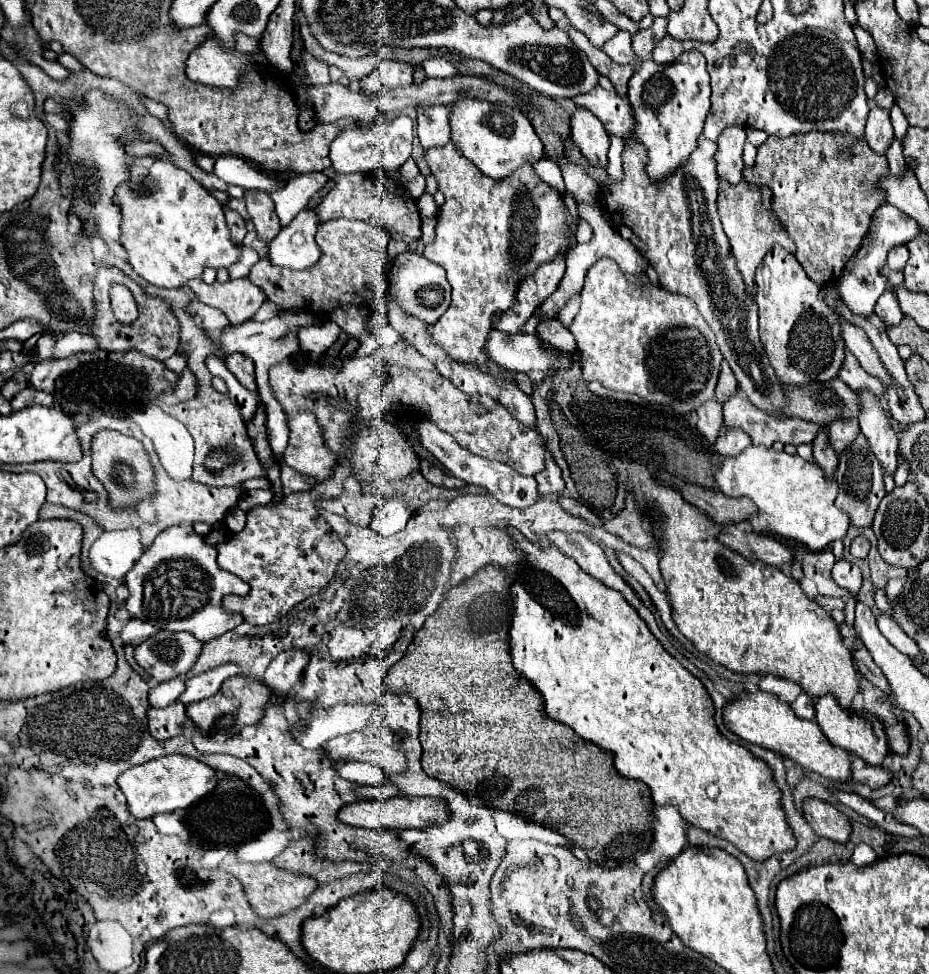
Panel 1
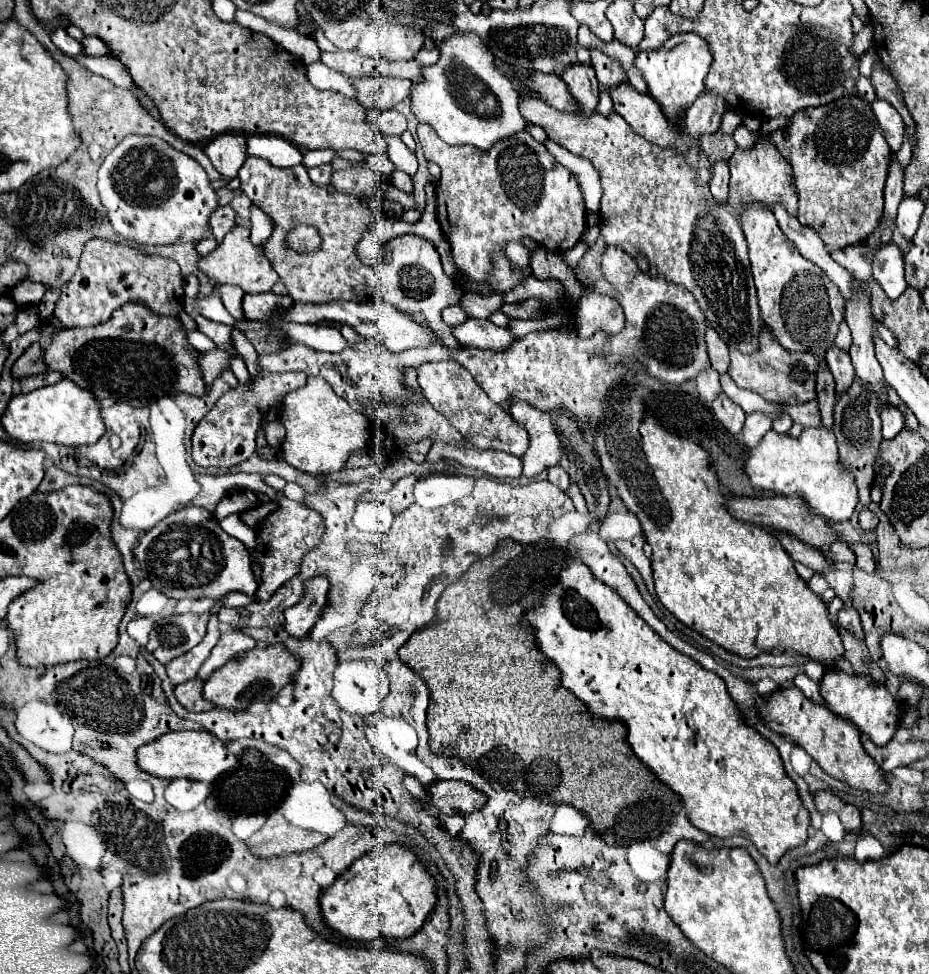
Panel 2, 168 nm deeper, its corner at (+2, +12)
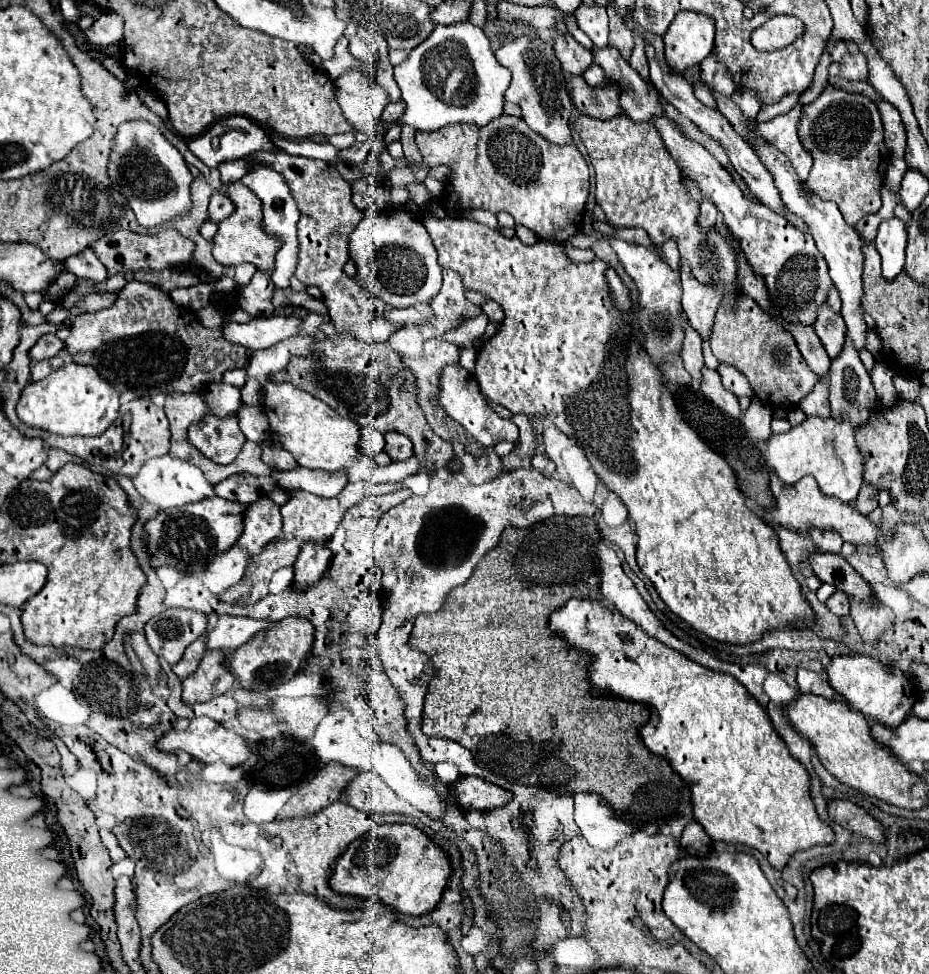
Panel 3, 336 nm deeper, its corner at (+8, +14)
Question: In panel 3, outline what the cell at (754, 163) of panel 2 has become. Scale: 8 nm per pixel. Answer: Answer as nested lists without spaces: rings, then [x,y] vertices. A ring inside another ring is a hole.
[[[796,104],[788,114],[782,114],[782,116],[776,116],[774,120],[770,120],[770,122],[758,124],[756,136],[760,140],[776,146],[778,152],[782,152],[790,160],[790,164],[794,166],[800,182],[806,182],[808,172],[812,168],[812,158],[802,148],[798,134],[796,134],[800,112],[802,112],[802,108],[800,108],[800,104]]]

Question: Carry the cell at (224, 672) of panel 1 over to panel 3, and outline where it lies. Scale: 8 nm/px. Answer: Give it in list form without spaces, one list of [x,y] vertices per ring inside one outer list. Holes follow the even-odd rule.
[[[220,616],[218,626],[208,632],[208,648],[210,650],[236,650],[244,642],[248,642],[254,634],[268,628],[266,620],[252,620],[240,616]]]

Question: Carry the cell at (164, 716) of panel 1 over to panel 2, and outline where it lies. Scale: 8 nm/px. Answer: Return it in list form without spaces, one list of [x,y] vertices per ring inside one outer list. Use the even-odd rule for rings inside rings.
[[[192,678],[180,686],[176,686],[174,694],[176,698],[180,700],[180,704],[186,708],[186,710],[192,710],[192,712],[204,712],[204,710],[212,710],[216,708],[216,704],[212,704],[210,700],[206,700],[202,696],[202,686],[204,686],[204,680],[202,678]]]

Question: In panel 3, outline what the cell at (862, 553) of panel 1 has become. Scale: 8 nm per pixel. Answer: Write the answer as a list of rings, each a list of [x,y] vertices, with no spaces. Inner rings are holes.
[[[864,484],[856,498],[856,510],[860,514],[870,514],[876,508],[878,508],[878,488]]]

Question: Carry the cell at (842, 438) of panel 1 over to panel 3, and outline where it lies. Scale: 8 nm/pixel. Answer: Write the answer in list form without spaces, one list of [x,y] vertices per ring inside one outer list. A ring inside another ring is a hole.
[[[824,304],[818,310],[818,318],[816,318],[814,330],[816,330],[818,338],[822,340],[828,356],[832,360],[838,358],[838,354],[842,352],[842,340],[844,340],[844,332],[846,332],[846,326],[844,326],[842,316],[840,314],[834,314],[828,308],[828,304]]]

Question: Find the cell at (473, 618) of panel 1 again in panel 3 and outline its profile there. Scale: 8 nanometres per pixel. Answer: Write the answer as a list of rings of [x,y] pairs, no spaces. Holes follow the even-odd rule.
[[[554,516],[550,520],[544,520],[540,524],[534,524],[526,530],[518,530],[518,528],[506,528],[500,536],[500,544],[490,550],[482,562],[474,568],[474,574],[470,576],[470,580],[458,588],[454,588],[442,608],[436,614],[422,614],[418,616],[412,636],[410,636],[410,646],[416,650],[422,650],[424,654],[430,656],[432,664],[434,664],[434,678],[428,686],[428,694],[424,698],[424,712],[422,712],[422,732],[426,736],[434,736],[434,738],[448,738],[454,740],[458,744],[462,744],[464,748],[470,750],[472,758],[478,762],[478,766],[482,766],[484,770],[490,770],[498,776],[504,776],[506,780],[518,780],[526,786],[542,786],[546,790],[552,792],[560,792],[560,794],[576,794],[576,792],[592,792],[592,794],[600,794],[602,798],[606,798],[606,802],[610,804],[612,812],[618,814],[618,818],[622,818],[628,824],[634,824],[638,828],[644,826],[664,826],[670,824],[672,820],[676,820],[678,816],[682,816],[682,810],[690,806],[690,790],[684,784],[684,780],[670,768],[668,760],[652,754],[650,750],[646,750],[646,746],[642,744],[640,736],[638,736],[638,728],[642,724],[646,724],[646,720],[650,718],[646,706],[642,704],[628,704],[624,700],[606,700],[606,698],[596,698],[588,692],[588,676],[586,676],[586,664],[588,664],[588,656],[572,650],[560,636],[556,636],[554,632],[550,632],[548,628],[548,616],[558,610],[568,598],[572,596],[580,596],[580,598],[590,598],[596,600],[600,598],[600,588],[598,588],[598,566],[596,566],[596,542],[600,542],[598,536],[598,524],[594,522],[594,518],[588,516],[574,516],[574,518],[564,518],[564,516]]]

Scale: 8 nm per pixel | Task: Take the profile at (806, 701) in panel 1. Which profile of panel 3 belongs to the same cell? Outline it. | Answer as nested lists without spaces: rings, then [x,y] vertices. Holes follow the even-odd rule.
[[[798,670],[796,682],[798,682],[798,690],[804,694],[816,694],[816,696],[822,696],[828,700],[836,698],[836,692],[830,688],[824,674],[818,674],[812,670]]]

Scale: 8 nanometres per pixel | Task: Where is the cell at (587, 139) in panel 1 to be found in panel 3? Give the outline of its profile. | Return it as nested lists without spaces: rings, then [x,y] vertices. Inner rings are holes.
[[[570,34],[556,36],[554,52],[562,64],[562,70],[568,74],[584,76],[584,72],[592,66],[592,54],[586,48],[582,48]]]

